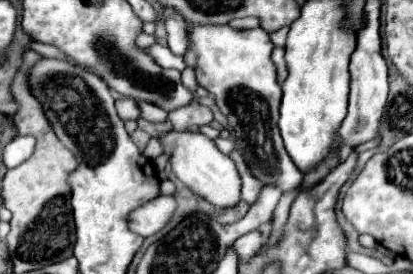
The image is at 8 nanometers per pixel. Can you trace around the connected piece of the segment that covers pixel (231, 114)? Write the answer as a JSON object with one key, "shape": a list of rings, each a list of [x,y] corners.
{"shape":[[[188,23],[188,27],[190,27],[188,29],[190,47],[186,53],[186,63],[194,67],[198,85],[202,85],[206,91],[210,91],[216,97],[218,109],[228,117],[228,125],[236,131],[236,137],[238,137],[238,151],[242,151],[252,175],[258,177],[262,183],[276,183],[282,191],[296,189],[302,181],[302,171],[294,165],[294,161],[286,153],[278,125],[276,125],[282,89],[276,83],[276,69],[274,69],[274,63],[270,61],[270,53],[274,45],[268,33],[260,27],[250,29],[250,31],[238,31],[238,29],[232,29],[230,25]]]}

